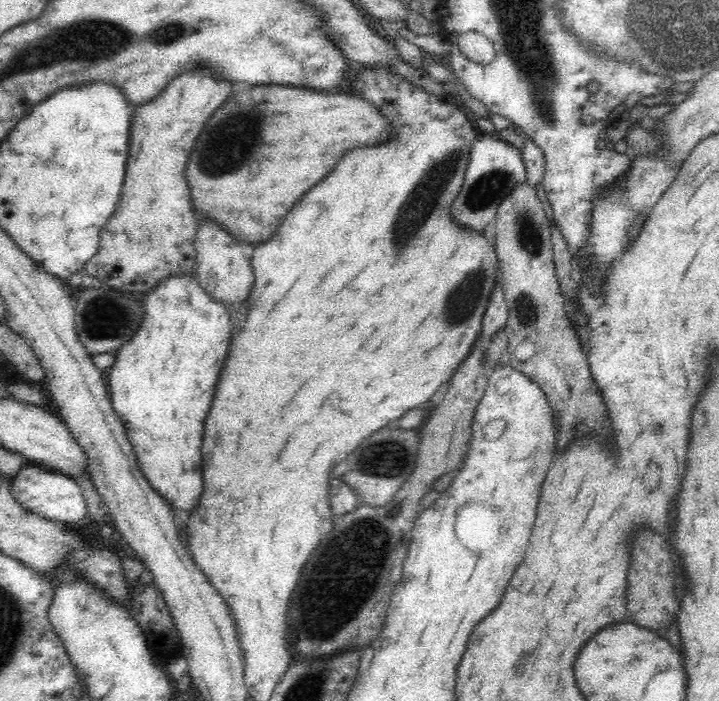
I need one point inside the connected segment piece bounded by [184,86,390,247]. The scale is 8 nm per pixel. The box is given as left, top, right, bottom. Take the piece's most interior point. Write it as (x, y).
(305, 132)

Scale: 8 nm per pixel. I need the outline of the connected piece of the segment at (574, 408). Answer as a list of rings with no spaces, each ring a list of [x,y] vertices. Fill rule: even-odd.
[[[516,183],[500,201],[496,224],[495,253],[500,265],[500,283],[508,303],[509,317],[505,330],[509,339],[509,364],[524,373],[544,390],[556,418],[558,452],[578,434],[598,432],[604,438],[612,436],[608,430],[608,412],[602,402],[589,371],[587,357],[577,330],[566,309],[566,299],[560,289],[553,261],[551,224],[536,195],[528,183]],[[523,342],[534,344],[534,353],[526,361],[516,357],[516,348]]]

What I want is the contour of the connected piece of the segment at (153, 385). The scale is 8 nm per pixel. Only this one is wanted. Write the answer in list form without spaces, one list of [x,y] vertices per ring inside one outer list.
[[[172,276],[172,278],[166,278],[166,282],[160,282],[152,290],[138,294],[137,299],[139,299],[141,308],[143,308],[143,317],[139,322],[138,330],[136,330],[136,334],[133,334],[134,338],[130,338],[122,348],[116,349],[114,363],[105,371],[109,397],[118,418],[124,423],[127,437],[132,443],[134,453],[136,453],[138,466],[142,473],[144,473],[144,477],[148,480],[151,488],[158,491],[160,496],[166,499],[170,506],[190,512],[196,508],[196,502],[200,500],[200,494],[202,494],[202,470],[200,470],[200,466],[202,466],[200,458],[202,456],[200,456],[200,446],[202,446],[202,434],[204,434],[204,418],[206,418],[206,414],[210,410],[210,404],[212,404],[212,398],[214,398],[214,390],[216,390],[214,386],[218,382],[224,358],[228,354],[230,338],[232,338],[230,314],[228,314],[230,308],[226,307],[224,303],[216,301],[216,299],[212,298],[212,295],[204,292],[202,285],[195,278],[191,278],[191,276]]]

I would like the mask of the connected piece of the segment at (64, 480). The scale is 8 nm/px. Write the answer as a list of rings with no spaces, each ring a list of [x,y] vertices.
[[[28,462],[10,480],[10,493],[12,493],[12,497],[34,514],[60,524],[65,524],[66,526],[74,527],[80,527],[82,522],[86,520],[88,510],[86,509],[84,495],[74,479],[58,474],[51,469],[46,469],[44,466]]]

